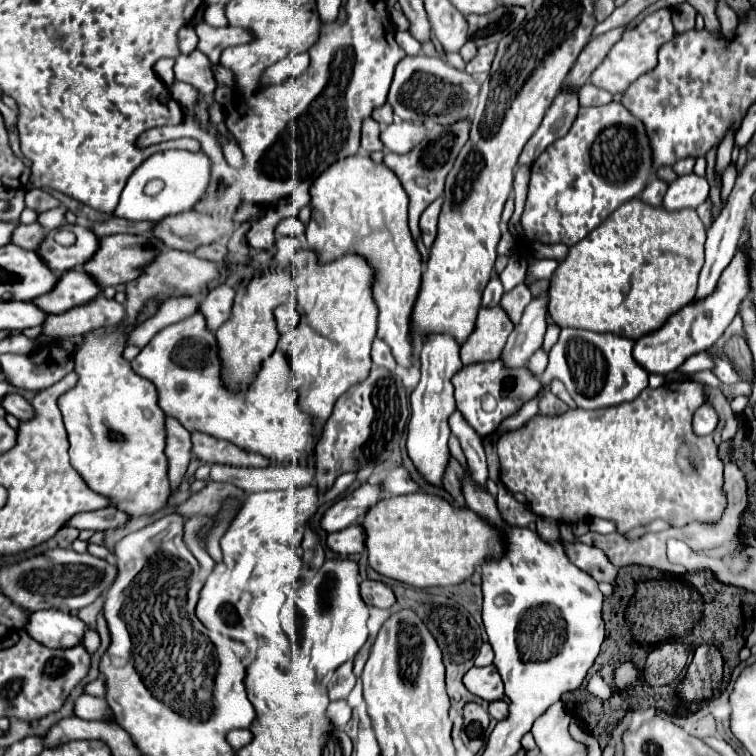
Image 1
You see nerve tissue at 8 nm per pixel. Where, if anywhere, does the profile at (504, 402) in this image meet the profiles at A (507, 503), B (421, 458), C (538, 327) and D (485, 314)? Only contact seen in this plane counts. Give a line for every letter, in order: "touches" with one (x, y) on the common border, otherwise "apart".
A: apart
B: touches (453, 387)
C: touches (508, 366)
D: touches (481, 361)

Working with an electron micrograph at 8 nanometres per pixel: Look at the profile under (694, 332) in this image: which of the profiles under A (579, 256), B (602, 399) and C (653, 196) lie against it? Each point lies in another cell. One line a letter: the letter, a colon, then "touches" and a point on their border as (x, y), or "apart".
A: touches (665, 321)
B: touches (636, 360)
C: apart

